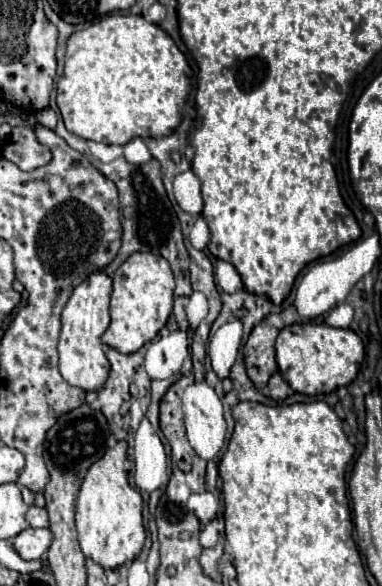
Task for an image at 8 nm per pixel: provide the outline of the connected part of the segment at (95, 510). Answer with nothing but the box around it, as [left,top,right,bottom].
[77,442,145,570]

